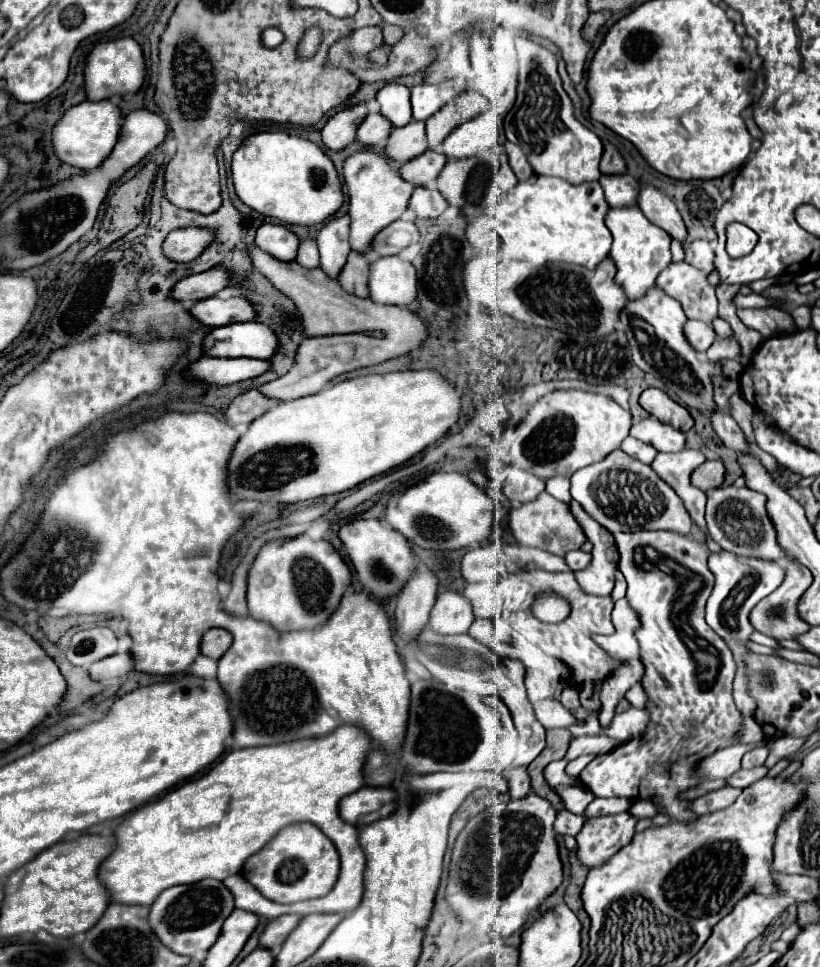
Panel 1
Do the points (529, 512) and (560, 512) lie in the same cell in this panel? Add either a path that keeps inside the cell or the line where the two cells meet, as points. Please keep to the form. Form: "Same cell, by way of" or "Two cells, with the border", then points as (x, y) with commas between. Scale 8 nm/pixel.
Same cell, by way of (552, 503)

